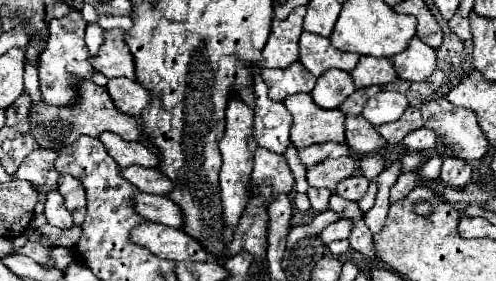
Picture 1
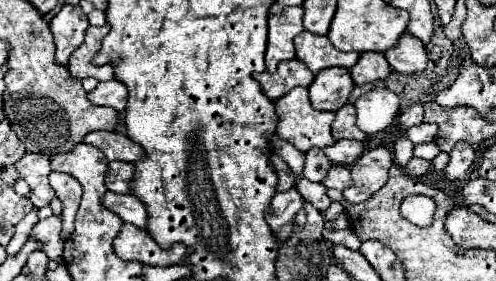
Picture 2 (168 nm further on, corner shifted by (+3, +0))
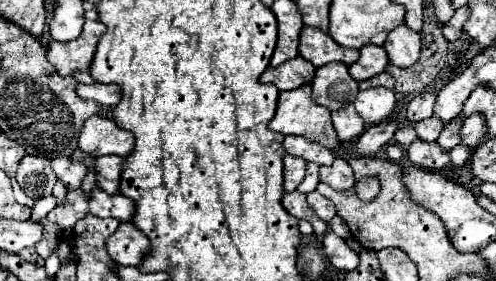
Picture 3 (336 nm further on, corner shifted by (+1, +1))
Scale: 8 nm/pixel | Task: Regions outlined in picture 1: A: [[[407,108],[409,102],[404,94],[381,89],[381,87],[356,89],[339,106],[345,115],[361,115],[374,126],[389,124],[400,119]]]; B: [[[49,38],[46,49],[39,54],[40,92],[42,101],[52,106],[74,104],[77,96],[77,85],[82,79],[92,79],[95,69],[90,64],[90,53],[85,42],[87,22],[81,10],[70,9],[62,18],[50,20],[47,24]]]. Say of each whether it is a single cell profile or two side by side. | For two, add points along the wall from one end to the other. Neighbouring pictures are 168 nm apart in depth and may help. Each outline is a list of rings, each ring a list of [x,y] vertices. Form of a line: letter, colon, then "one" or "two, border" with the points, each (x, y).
A: two, border (381, 90), (377, 90), (365, 100), (360, 112), (361, 114)
B: one

